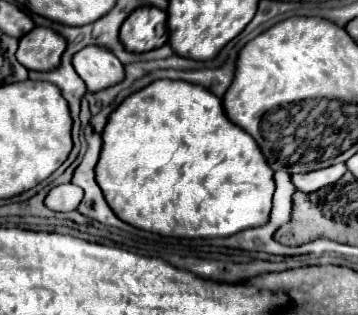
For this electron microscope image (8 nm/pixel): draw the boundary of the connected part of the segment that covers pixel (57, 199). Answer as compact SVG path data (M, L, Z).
M62 184L48 192L46 206L54 212L72 212L82 202L82 196L84 192L76 184Z

